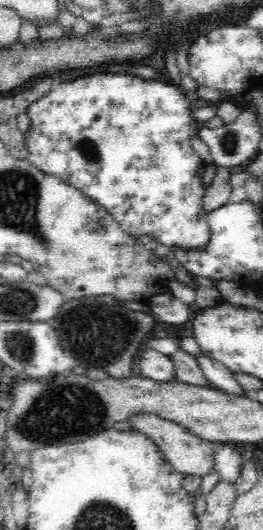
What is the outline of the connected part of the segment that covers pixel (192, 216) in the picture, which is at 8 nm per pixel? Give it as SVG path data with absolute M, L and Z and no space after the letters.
M127 72L119 74L95 74L87 78L76 78L74 81L61 83L57 88L53 88L44 98L29 104L25 108L25 113L29 118L29 129L24 133L25 142L28 148L27 160L31 165L42 170L45 174L57 177L59 180L71 185L74 190L79 190L83 195L96 204L105 207L107 213L119 223L121 230L128 233L135 239L141 234L151 234L154 240L161 242L163 246L184 246L184 248L201 248L209 242L208 212L202 207L202 199L206 187L203 183L203 173L207 164L197 155L191 147L191 124L192 118L191 101L181 92L177 86L170 83L159 82L159 80L143 80Z

